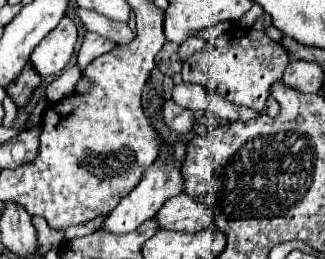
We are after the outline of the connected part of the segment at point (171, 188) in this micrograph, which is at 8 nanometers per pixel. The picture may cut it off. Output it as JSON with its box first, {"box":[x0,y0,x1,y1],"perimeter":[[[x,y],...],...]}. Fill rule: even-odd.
{"box":[102,141,186,233],"perimeter":[[[178,141],[178,143],[172,143],[172,155],[174,155],[174,163],[172,165],[162,165],[160,161],[156,161],[154,165],[150,165],[146,169],[146,173],[142,175],[142,181],[136,185],[134,191],[130,191],[122,201],[120,205],[104,219],[102,223],[102,231],[108,231],[108,233],[130,233],[134,229],[138,229],[144,221],[148,219],[154,219],[154,215],[158,213],[158,209],[174,195],[180,195],[182,193],[182,175],[180,175],[180,169],[182,169],[182,163],[184,163],[184,153],[186,153],[186,143]]]}

